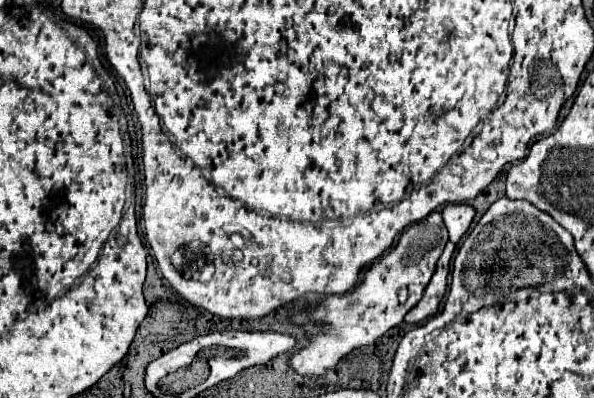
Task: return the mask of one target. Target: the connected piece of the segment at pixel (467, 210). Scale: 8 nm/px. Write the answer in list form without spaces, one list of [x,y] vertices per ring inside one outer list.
[[[450,204],[450,206],[444,206],[442,216],[444,216],[444,224],[448,228],[450,240],[456,244],[470,228],[472,218],[476,216],[476,210],[468,204]]]

